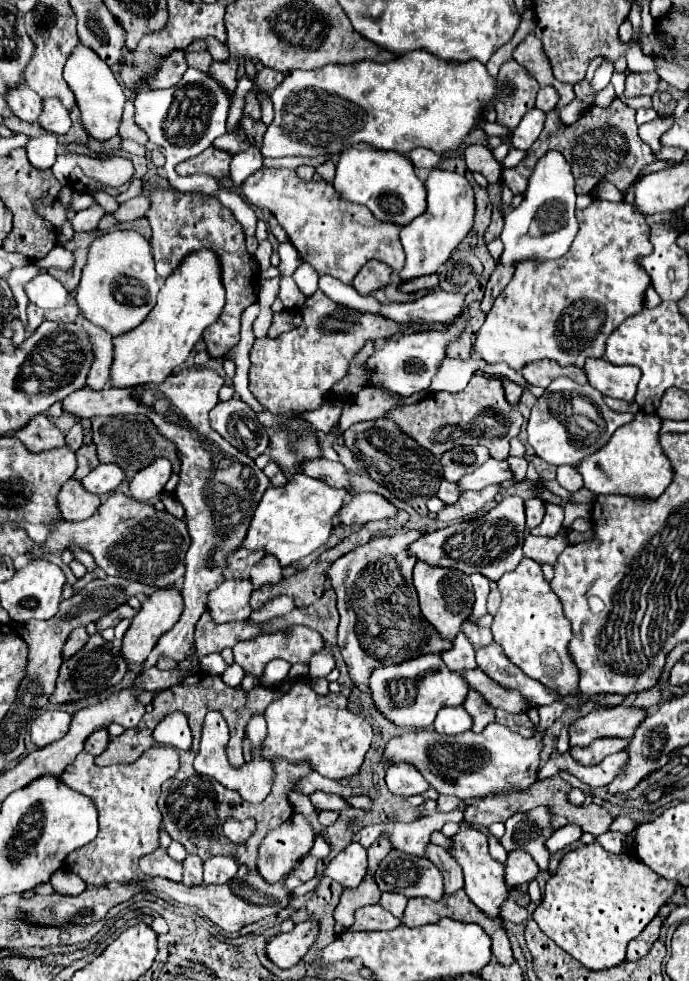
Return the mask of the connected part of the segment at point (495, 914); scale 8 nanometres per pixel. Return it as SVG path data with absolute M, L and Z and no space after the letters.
M462 822L460 832L454 838L450 838L450 848L452 848L454 860L464 870L464 882L466 882L464 890L466 890L468 898L472 900L472 904L478 906L488 918L500 918L500 908L502 908L504 900L508 898L508 888L504 882L504 866L488 854L486 834L474 830L466 822Z

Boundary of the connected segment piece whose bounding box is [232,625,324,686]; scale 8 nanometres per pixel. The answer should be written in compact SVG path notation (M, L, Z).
M303 625L288 626L286 630L280 630L280 632L274 632L274 634L260 634L252 640L244 640L240 644L236 644L232 648L234 652L234 662L240 664L248 674L252 674L257 680L257 685L262 686L260 678L262 678L262 670L264 666L274 660L274 658L282 658L282 660L288 660L290 664L310 662L312 654L316 654L318 650L324 648L324 640L318 632L314 632L312 628L308 628Z

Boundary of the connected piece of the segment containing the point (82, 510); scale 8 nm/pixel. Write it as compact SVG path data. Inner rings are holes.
M68 480L58 494L58 510L68 522L90 518L100 504L100 498L96 494L84 492L76 480Z

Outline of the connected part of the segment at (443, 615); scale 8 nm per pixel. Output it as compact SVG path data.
M416 562L414 566L414 586L420 598L420 608L426 620L440 632L442 638L454 640L456 634L460 632L460 624L468 620L472 614L472 604L474 604L474 590L470 576L452 570L452 568L440 568L440 566L428 566L424 562Z

